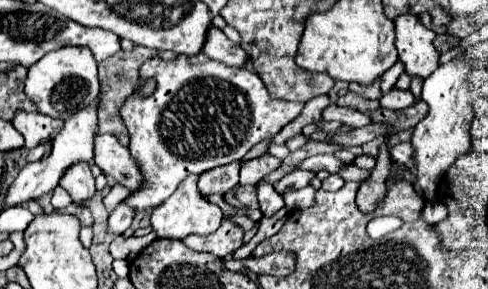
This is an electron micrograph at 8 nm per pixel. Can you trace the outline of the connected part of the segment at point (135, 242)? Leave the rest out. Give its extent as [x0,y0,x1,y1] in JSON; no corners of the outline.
[110,233,156,259]

